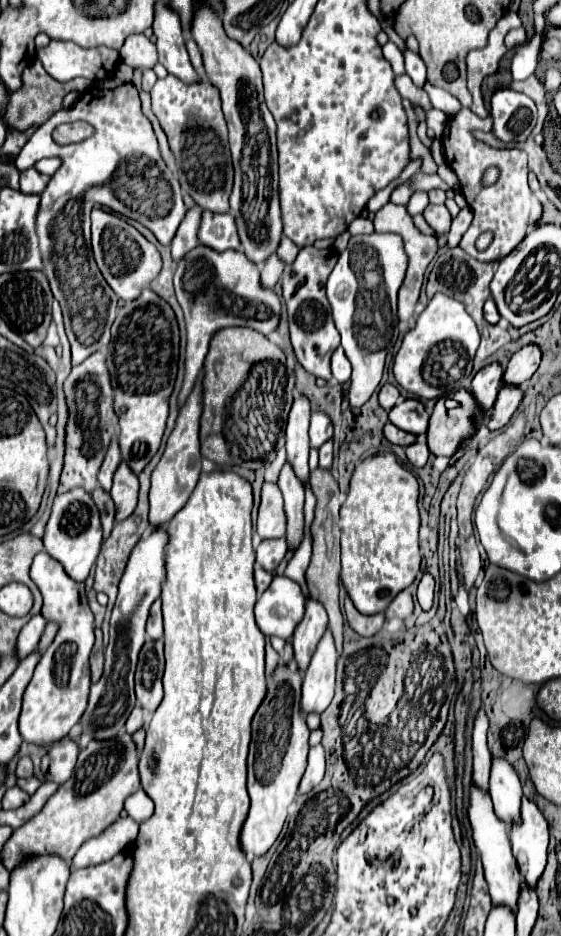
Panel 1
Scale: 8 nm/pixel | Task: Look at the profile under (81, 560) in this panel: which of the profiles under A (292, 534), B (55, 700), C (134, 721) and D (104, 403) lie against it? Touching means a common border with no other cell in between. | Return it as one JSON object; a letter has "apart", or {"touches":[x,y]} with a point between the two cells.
{"A":"apart","B":{"touches":[62,566]},"C":"apart","D":{"touches":[75,488]}}

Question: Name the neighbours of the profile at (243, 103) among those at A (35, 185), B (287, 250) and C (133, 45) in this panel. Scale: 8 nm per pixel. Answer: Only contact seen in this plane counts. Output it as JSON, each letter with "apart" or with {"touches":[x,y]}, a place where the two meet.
{"A":"apart","B":{"touches":[279,244]},"C":"apart"}

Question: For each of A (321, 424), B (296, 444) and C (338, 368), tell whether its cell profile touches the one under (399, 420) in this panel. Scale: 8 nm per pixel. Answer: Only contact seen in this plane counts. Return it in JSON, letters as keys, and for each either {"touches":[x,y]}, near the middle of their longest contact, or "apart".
{"A":"apart","B":"apart","C":"apart"}

